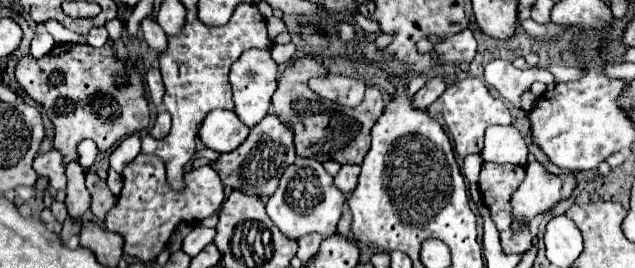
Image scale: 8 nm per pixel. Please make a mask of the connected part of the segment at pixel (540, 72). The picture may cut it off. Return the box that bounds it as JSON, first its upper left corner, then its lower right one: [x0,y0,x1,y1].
[485,61,555,109]

